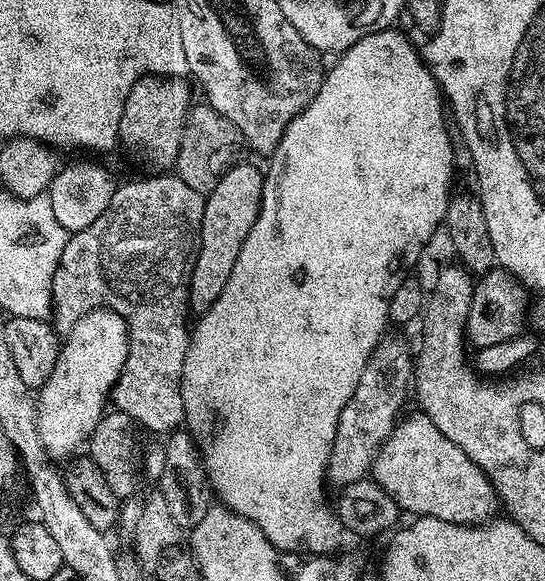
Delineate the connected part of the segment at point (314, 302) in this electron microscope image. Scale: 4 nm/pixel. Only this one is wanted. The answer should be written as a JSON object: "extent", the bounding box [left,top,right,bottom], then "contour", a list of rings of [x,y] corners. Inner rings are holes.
{"extent":[181,29,457,557],"contour":[[[379,29],[373,35],[366,35],[364,39],[354,40],[348,46],[347,50],[338,56],[339,64],[332,71],[330,68],[329,81],[323,82],[321,89],[313,97],[310,105],[285,129],[285,133],[281,137],[277,149],[272,151],[269,156],[269,162],[271,164],[265,167],[263,204],[259,210],[255,227],[249,229],[249,237],[245,237],[245,245],[241,245],[241,253],[237,253],[237,261],[233,265],[233,273],[229,273],[229,281],[225,281],[225,289],[221,289],[221,297],[217,297],[217,301],[213,301],[213,305],[208,311],[204,311],[198,316],[199,324],[196,327],[194,324],[187,341],[185,365],[183,366],[183,384],[181,385],[183,417],[186,430],[191,432],[191,436],[193,436],[195,443],[199,447],[199,454],[203,456],[203,468],[207,474],[207,481],[211,484],[214,498],[230,511],[235,511],[241,517],[253,521],[253,525],[257,525],[257,529],[261,529],[261,533],[265,533],[265,537],[271,542],[272,548],[279,553],[282,553],[282,551],[308,551],[306,554],[311,557],[331,557],[338,552],[335,550],[343,543],[343,537],[345,538],[343,525],[333,510],[332,504],[323,503],[323,487],[325,488],[325,480],[327,478],[329,453],[333,449],[333,437],[337,433],[337,421],[341,417],[341,409],[345,409],[345,401],[349,401],[349,397],[353,397],[353,389],[357,389],[357,381],[361,381],[361,373],[365,373],[365,365],[369,361],[369,357],[375,352],[375,348],[379,346],[381,340],[384,338],[385,332],[383,330],[389,327],[389,320],[387,318],[389,301],[393,297],[393,293],[397,293],[397,285],[401,285],[401,281],[408,279],[412,272],[414,272],[417,257],[421,253],[421,249],[425,249],[425,241],[429,241],[429,237],[433,237],[433,233],[438,227],[444,226],[447,218],[447,202],[450,201],[453,194],[451,178],[457,175],[455,150],[451,144],[451,131],[449,130],[449,126],[447,127],[446,117],[443,116],[445,99],[441,94],[441,88],[435,82],[434,75],[431,75],[429,69],[420,59],[420,52],[417,50],[416,44],[411,44],[399,31],[387,30]]]}

